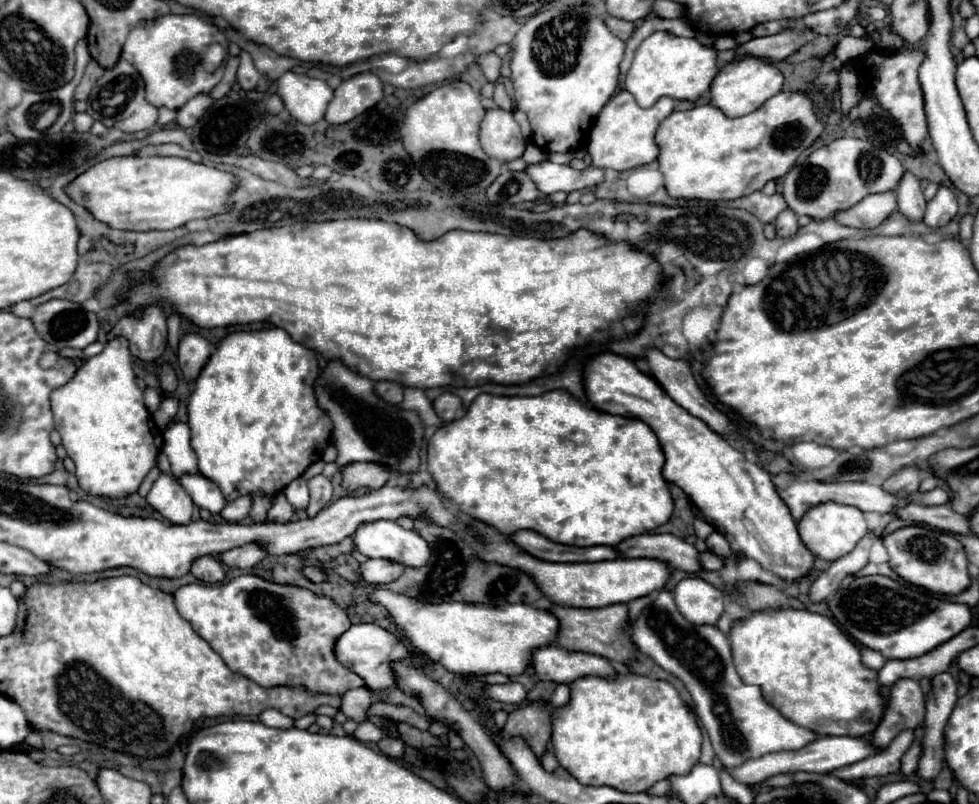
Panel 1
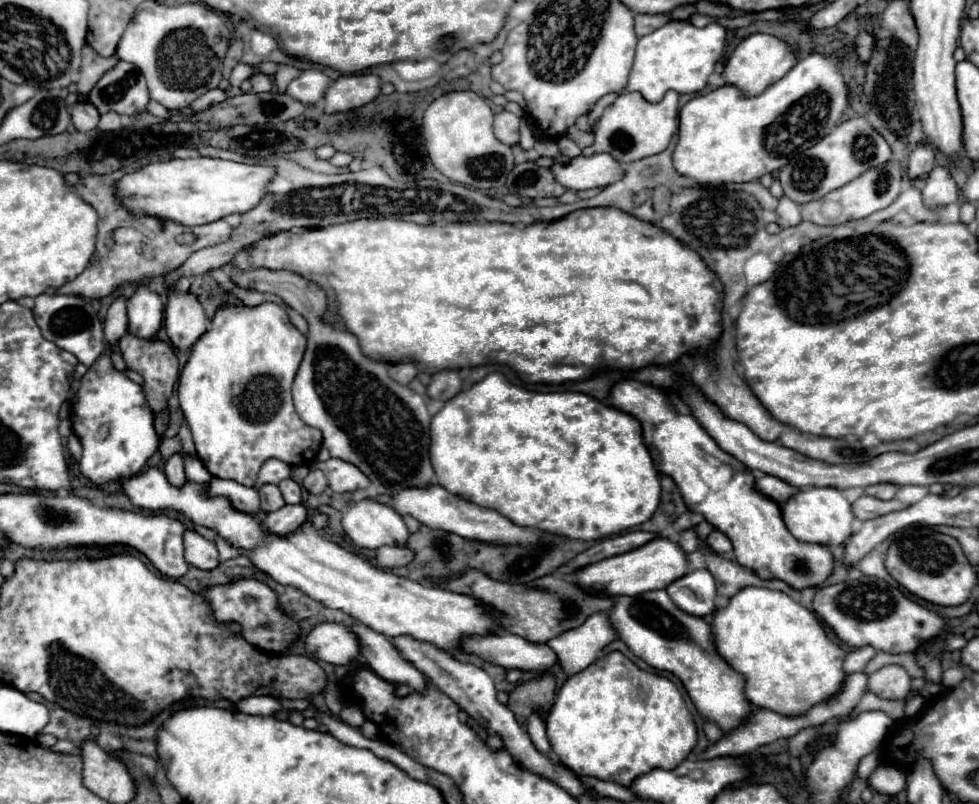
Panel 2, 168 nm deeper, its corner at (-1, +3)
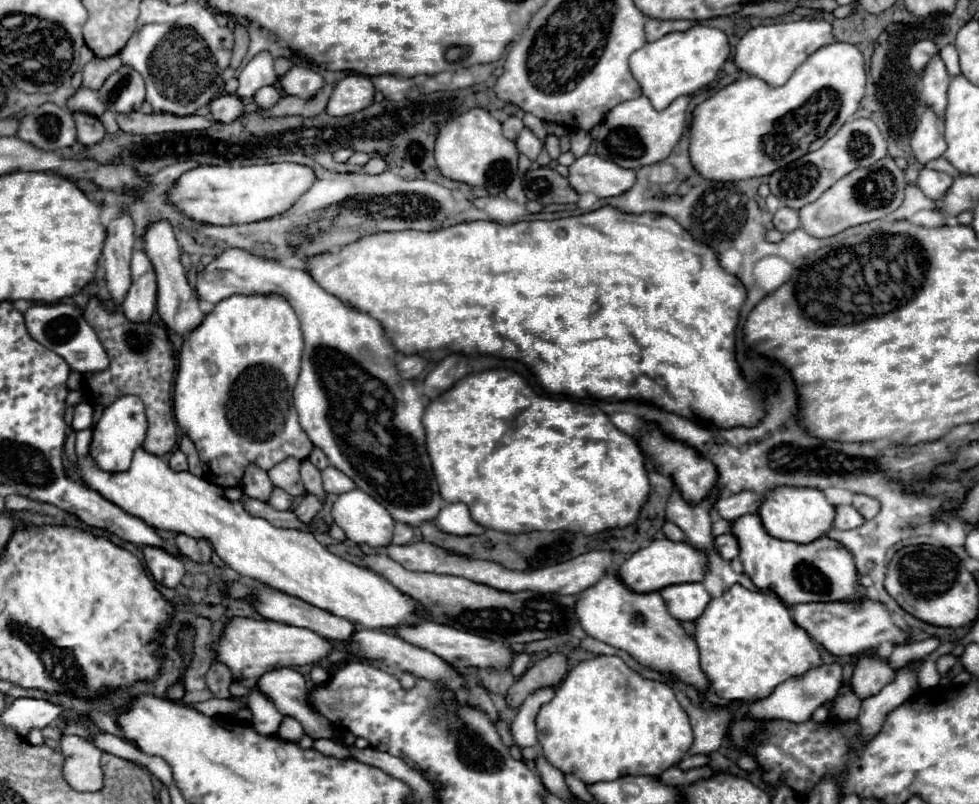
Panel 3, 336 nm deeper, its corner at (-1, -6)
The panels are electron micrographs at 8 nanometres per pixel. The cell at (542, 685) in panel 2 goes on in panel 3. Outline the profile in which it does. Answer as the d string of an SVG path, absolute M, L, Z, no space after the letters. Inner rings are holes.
M551 654L537 664L533 664L507 692L507 704L511 708L519 708L521 702L533 694L533 690L545 686L559 686L563 676L567 674L567 658L561 654Z

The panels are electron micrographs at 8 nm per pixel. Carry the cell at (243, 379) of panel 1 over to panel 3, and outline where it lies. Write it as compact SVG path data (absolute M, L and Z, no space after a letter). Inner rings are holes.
M269 294L269 296L231 296L221 300L203 320L203 324L199 328L195 328L189 338L183 344L181 356L179 356L179 370L177 370L177 378L175 378L175 394L173 394L173 412L177 418L177 424L181 426L181 430L193 440L199 460L203 464L203 478L221 486L221 488L239 488L243 486L243 472L249 464L255 464L263 470L273 468L275 464L283 462L285 458L297 458L297 460L305 460L311 450L313 450L313 442L307 438L307 434L303 432L303 428L297 422L297 412L293 408L293 400L291 400L291 392L293 386L297 382L297 374L299 374L299 362L301 362L301 352L303 352L303 336L301 336L301 328L299 328L299 320L293 312L293 308L289 306L287 300L283 300L281 296Z

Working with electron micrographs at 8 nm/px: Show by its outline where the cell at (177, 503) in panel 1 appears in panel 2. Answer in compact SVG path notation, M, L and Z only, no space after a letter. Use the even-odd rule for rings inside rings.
M175 453L165 463L165 475L169 477L169 483L183 485L185 483L185 469L183 469L183 455Z

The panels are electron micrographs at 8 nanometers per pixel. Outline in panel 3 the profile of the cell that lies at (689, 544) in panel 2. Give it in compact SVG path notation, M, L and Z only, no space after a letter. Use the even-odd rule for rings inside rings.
M665 522L665 526L663 526L663 534L665 534L669 540L673 540L673 542L685 542L685 540L687 540L685 534L683 534L683 530L677 528L677 526L671 524L671 522Z

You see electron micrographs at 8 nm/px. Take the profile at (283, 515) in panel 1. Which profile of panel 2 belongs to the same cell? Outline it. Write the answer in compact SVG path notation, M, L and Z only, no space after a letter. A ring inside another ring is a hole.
M269 483L261 485L259 493L261 493L261 509L265 509L265 513L277 511L279 507L285 505L285 499L281 497L281 491L277 485L269 485Z

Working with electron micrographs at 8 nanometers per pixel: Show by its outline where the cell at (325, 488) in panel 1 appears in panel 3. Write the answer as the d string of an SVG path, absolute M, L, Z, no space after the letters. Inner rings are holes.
M287 458L281 464L273 466L267 474L269 474L273 486L289 492L291 496L305 496L307 492L305 492L305 486L303 486L301 478L299 478L299 466L301 466L299 460Z

